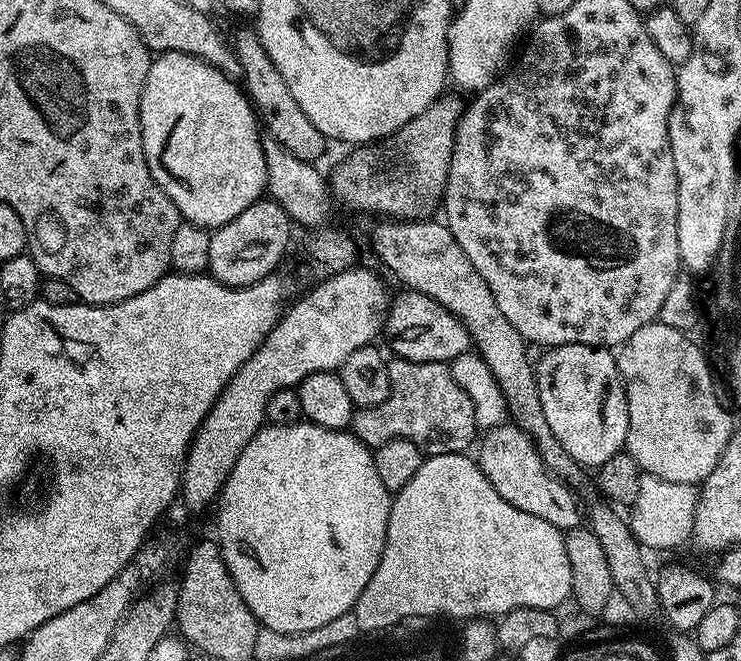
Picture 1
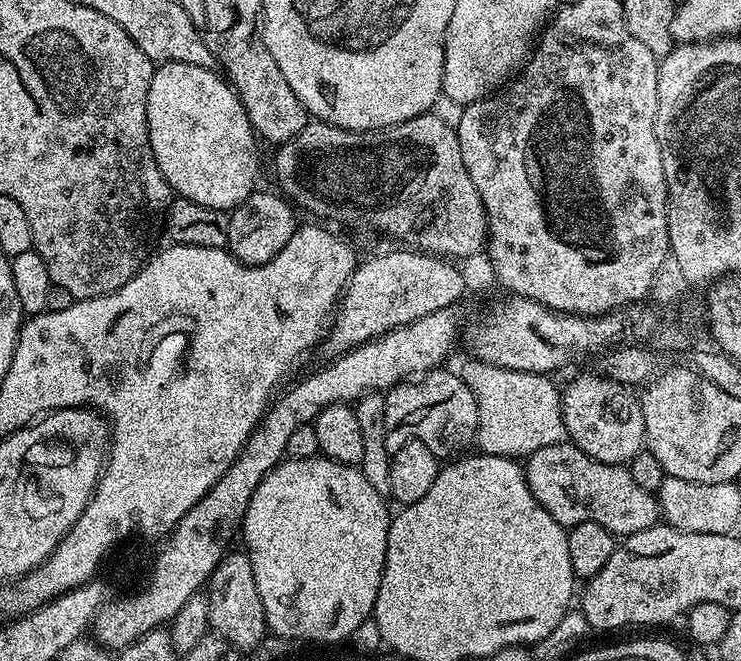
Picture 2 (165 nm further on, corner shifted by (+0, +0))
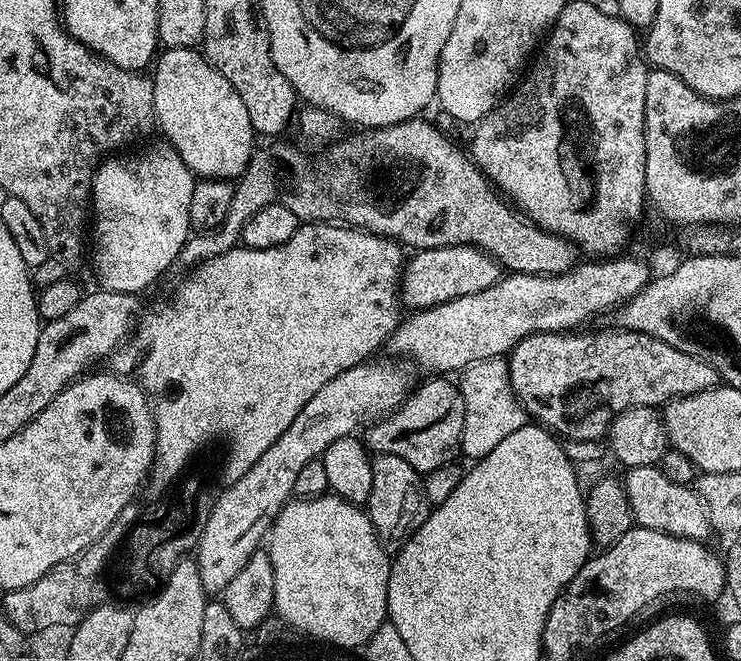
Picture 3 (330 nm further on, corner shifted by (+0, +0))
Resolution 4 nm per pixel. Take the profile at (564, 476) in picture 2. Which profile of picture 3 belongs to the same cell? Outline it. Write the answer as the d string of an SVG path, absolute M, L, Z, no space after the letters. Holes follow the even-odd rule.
M638 466L627 469L623 474L624 496L628 500L632 519L639 527L701 542L707 541L708 535L713 535L714 529L708 520L708 510L700 501L700 495L695 487L670 482L670 478L662 474L659 466Z

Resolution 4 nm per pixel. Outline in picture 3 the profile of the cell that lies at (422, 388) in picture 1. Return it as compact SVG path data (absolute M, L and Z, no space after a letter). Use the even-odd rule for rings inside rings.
M428 378L420 389L413 391L408 399L394 412L389 412L379 422L367 429L366 443L369 453L398 454L406 458L410 466L421 474L433 472L443 464L453 463L460 452L462 422L466 406L455 383L448 378Z

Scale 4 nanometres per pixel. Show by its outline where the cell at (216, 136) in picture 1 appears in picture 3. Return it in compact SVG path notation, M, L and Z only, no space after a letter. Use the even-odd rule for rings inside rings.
M164 48L155 57L155 68L156 73L151 73L150 79L156 124L164 131L163 139L178 150L193 176L235 181L252 161L254 151L250 114L246 114L238 90L196 48Z

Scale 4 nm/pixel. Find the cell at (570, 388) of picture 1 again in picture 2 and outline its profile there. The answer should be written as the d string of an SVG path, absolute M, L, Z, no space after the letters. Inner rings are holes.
M595 374L596 376L580 376L572 380L562 392L564 401L564 421L568 427L567 439L579 446L590 458L594 458L603 464L627 465L645 447L644 443L644 419L642 418L642 406L637 393L627 384L620 384L609 376Z

